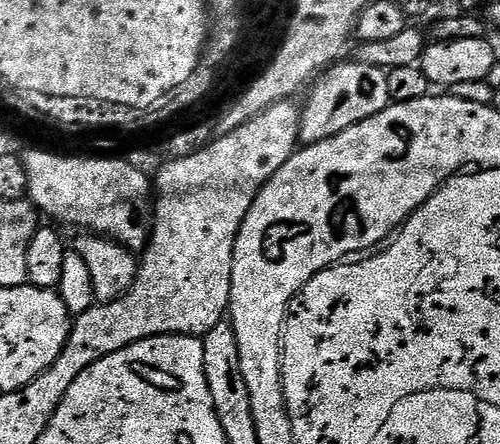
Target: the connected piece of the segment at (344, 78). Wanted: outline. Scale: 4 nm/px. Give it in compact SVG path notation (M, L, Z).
M351 59L347 65L335 63L325 70L313 82L314 90L310 93L310 102L302 114L301 140L306 145L314 145L317 141L328 139L348 127L358 125L364 119L372 119L380 111L392 104L390 97L390 77L387 70L372 67L357 59Z

